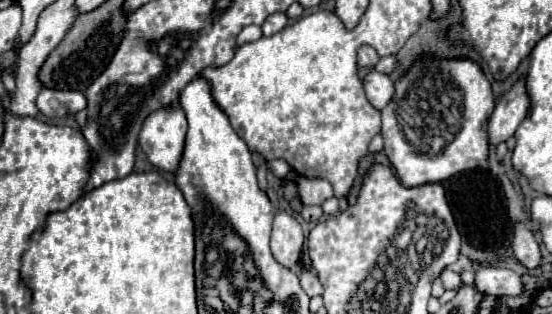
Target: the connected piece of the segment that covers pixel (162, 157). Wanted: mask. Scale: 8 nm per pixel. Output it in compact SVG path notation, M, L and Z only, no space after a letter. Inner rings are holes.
M161 106L151 112L139 132L139 146L149 162L161 170L175 172L183 154L187 118L179 106Z

